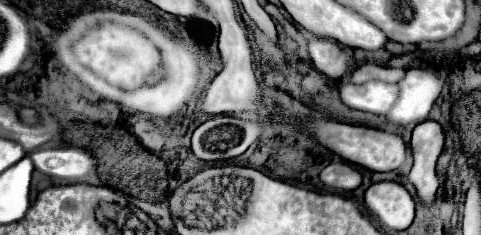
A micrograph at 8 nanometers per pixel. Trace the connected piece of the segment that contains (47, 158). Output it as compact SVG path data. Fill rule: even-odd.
M62 146L62 148L42 148L28 154L42 174L64 178L78 182L92 170L96 170L96 160L84 152L84 148L76 146Z

